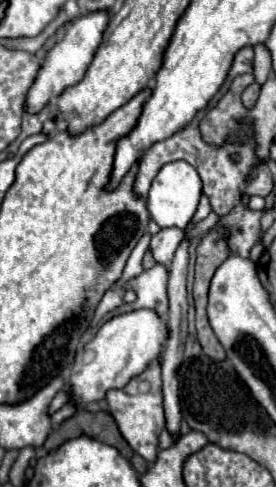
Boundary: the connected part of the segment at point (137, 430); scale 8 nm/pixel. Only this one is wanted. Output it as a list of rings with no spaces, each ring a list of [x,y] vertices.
[[[153,362],[147,366],[147,370],[133,378],[125,388],[123,396],[117,398],[115,394],[107,394],[109,410],[123,434],[123,438],[129,442],[129,446],[143,456],[147,462],[157,460],[159,452],[159,434],[165,428],[165,416],[163,416],[163,394],[161,394],[161,366]]]

